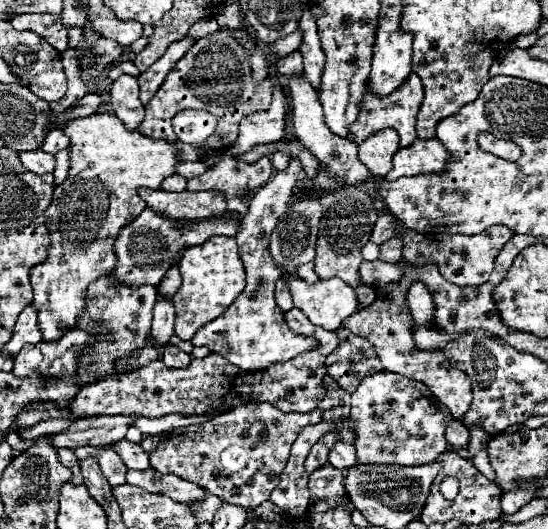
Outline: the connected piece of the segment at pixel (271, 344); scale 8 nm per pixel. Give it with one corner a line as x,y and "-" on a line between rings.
289,159
287,169
277,171
269,183
265,183
249,203
249,209
245,217
239,223
239,231
235,235
235,241
239,245
239,255
247,273
247,287
241,291
241,295
233,301
233,307
225,311
225,315
219,315
213,319
213,323
207,323
197,331
197,335
191,339
193,345
205,345
211,351
223,355
229,363
237,365
243,371
255,371
265,369
271,363
277,361
289,361
295,355
309,351
317,345
311,337
295,335
287,323
285,313
277,307
273,299
275,281
279,279
281,271
275,267
271,255
269,255
269,235
273,227
277,225
279,217
287,209
287,201
293,193
293,187
297,183
297,173
301,171
301,163
297,159

